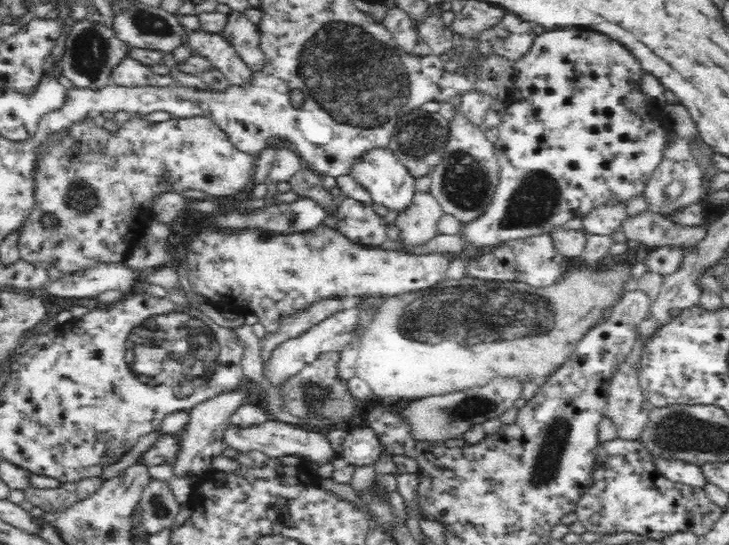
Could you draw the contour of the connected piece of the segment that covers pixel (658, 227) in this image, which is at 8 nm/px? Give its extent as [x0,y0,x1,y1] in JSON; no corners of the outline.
[621,212,706,248]

